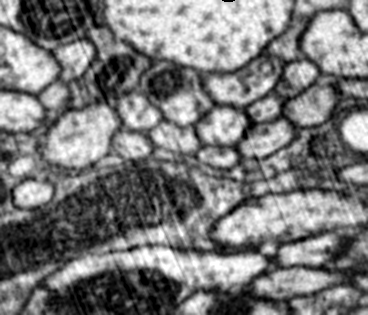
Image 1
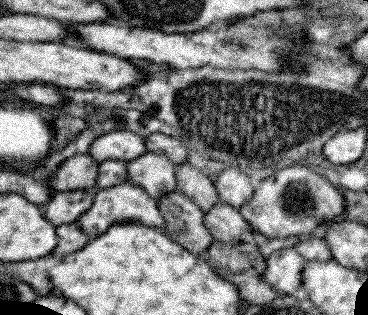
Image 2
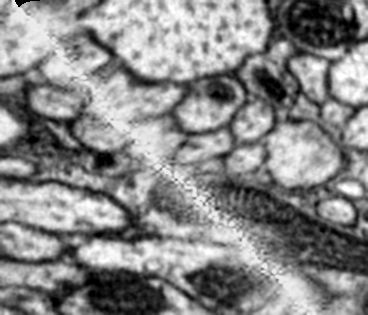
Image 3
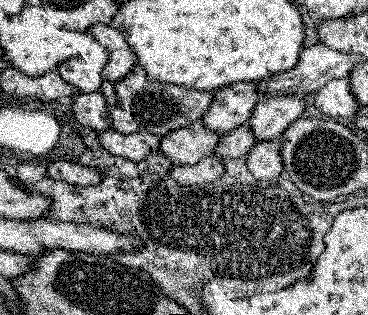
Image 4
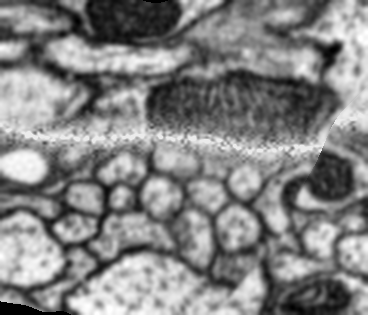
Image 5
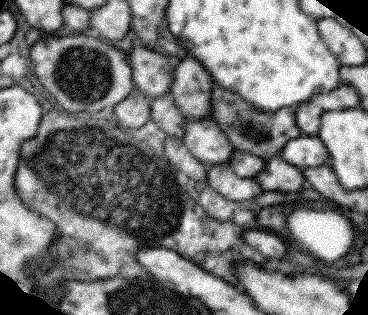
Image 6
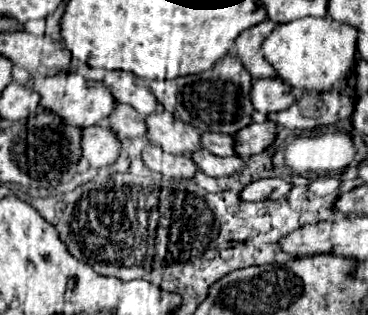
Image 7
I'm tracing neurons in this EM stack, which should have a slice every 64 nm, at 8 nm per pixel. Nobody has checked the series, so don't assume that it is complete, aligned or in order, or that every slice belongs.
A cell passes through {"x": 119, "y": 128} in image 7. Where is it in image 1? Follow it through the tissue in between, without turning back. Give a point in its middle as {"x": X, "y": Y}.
{"x": 184, "y": 141}

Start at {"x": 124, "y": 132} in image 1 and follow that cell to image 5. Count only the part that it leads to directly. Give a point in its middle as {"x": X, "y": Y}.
{"x": 244, "y": 181}

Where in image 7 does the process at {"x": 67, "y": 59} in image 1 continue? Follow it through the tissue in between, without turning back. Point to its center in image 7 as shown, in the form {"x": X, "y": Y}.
{"x": 16, "y": 103}

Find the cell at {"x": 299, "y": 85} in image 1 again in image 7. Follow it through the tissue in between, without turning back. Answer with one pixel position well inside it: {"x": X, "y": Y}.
{"x": 271, "y": 96}

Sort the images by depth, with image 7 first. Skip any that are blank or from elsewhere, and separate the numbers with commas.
7, 4, 6, 5, 2, 3, 1

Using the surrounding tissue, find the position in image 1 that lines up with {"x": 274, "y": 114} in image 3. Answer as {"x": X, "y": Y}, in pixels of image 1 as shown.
{"x": 110, "y": 102}

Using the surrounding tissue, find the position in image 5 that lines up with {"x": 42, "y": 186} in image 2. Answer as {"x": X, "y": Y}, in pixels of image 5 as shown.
{"x": 43, "y": 202}

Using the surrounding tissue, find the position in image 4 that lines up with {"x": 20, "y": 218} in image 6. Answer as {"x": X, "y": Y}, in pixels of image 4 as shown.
{"x": 291, "y": 312}

